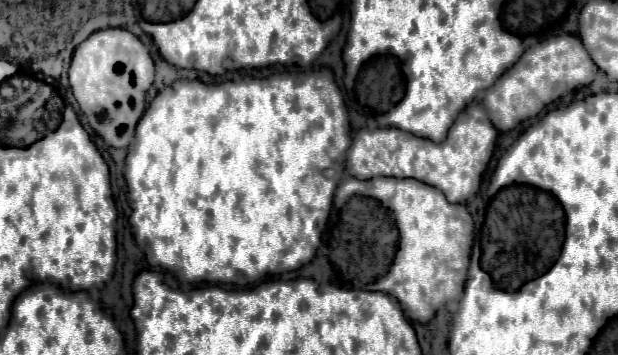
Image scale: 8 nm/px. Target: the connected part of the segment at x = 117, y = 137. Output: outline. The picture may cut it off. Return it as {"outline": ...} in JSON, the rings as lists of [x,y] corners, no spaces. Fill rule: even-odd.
{"outline":[[[104,29],[104,31],[92,33],[86,41],[82,41],[76,47],[72,63],[70,63],[70,87],[72,87],[74,99],[78,101],[80,113],[84,115],[90,129],[98,137],[102,137],[104,143],[110,147],[130,145],[136,123],[140,121],[140,115],[144,113],[144,93],[152,85],[152,81],[154,81],[154,61],[150,53],[138,41],[138,37],[134,37],[130,31],[124,31],[124,29]]]}

